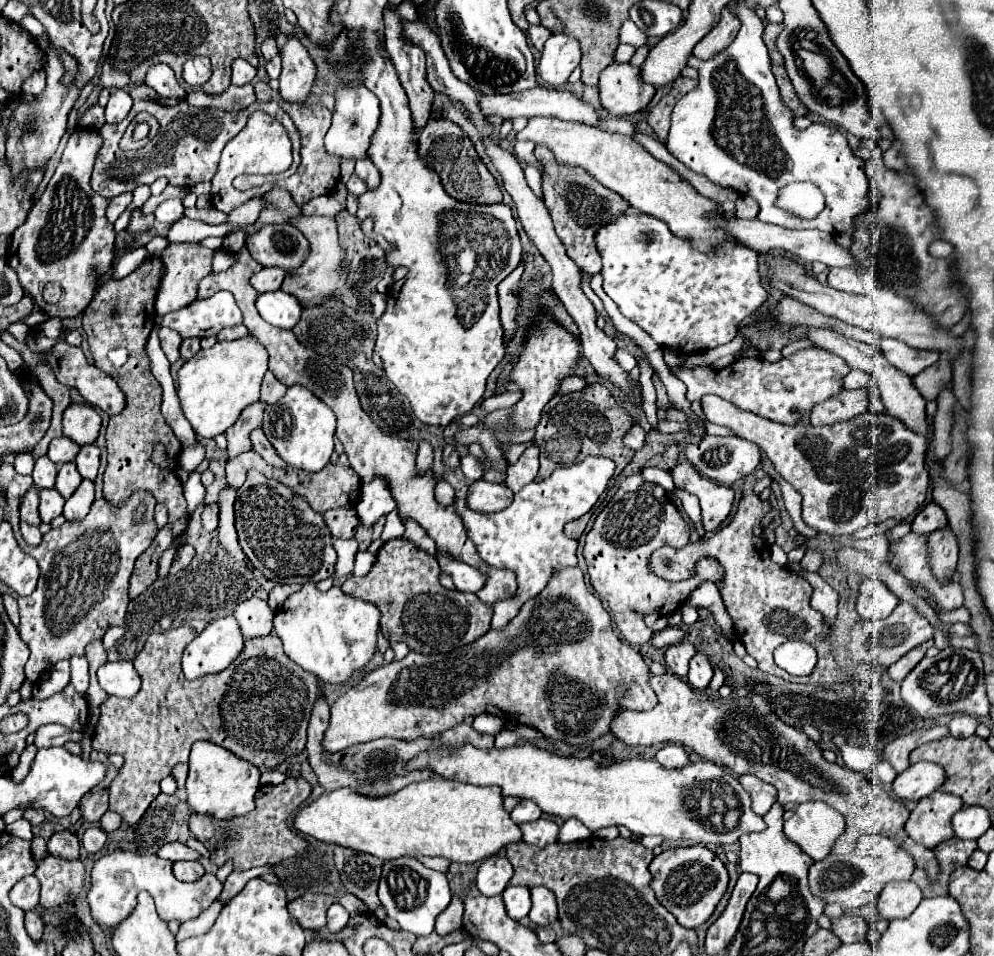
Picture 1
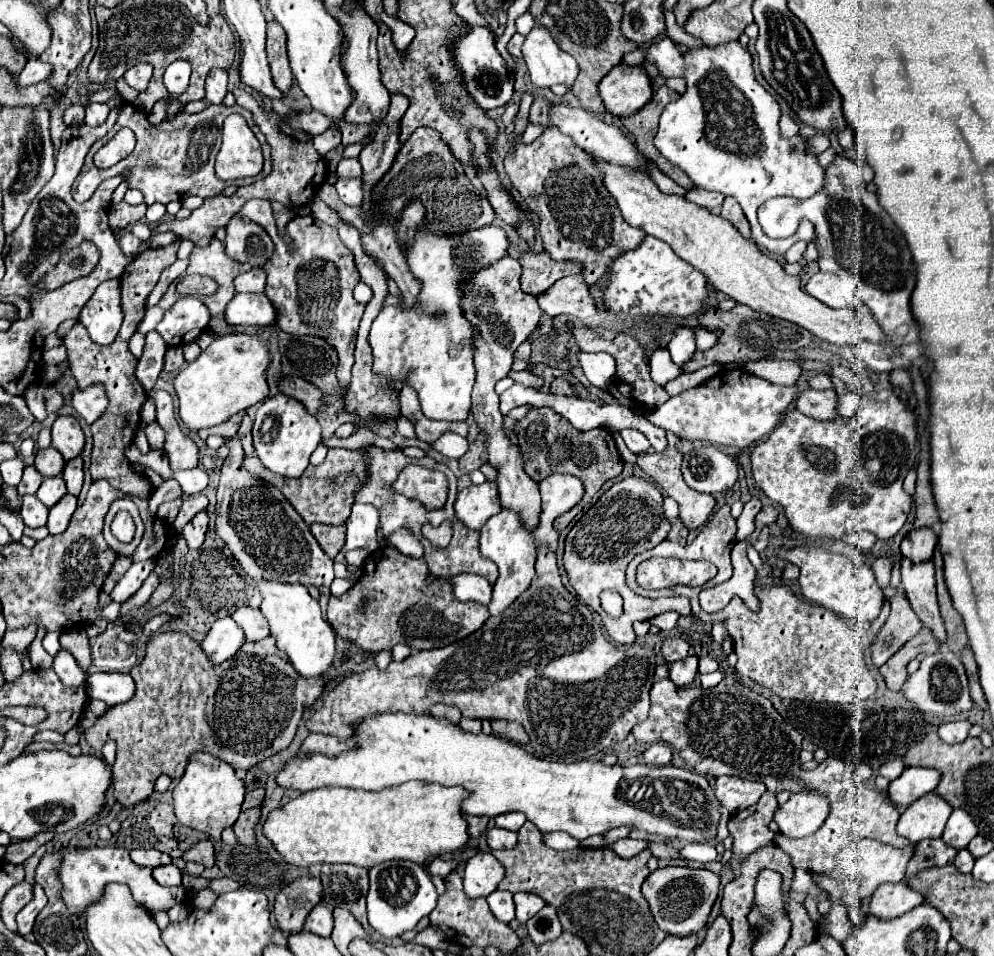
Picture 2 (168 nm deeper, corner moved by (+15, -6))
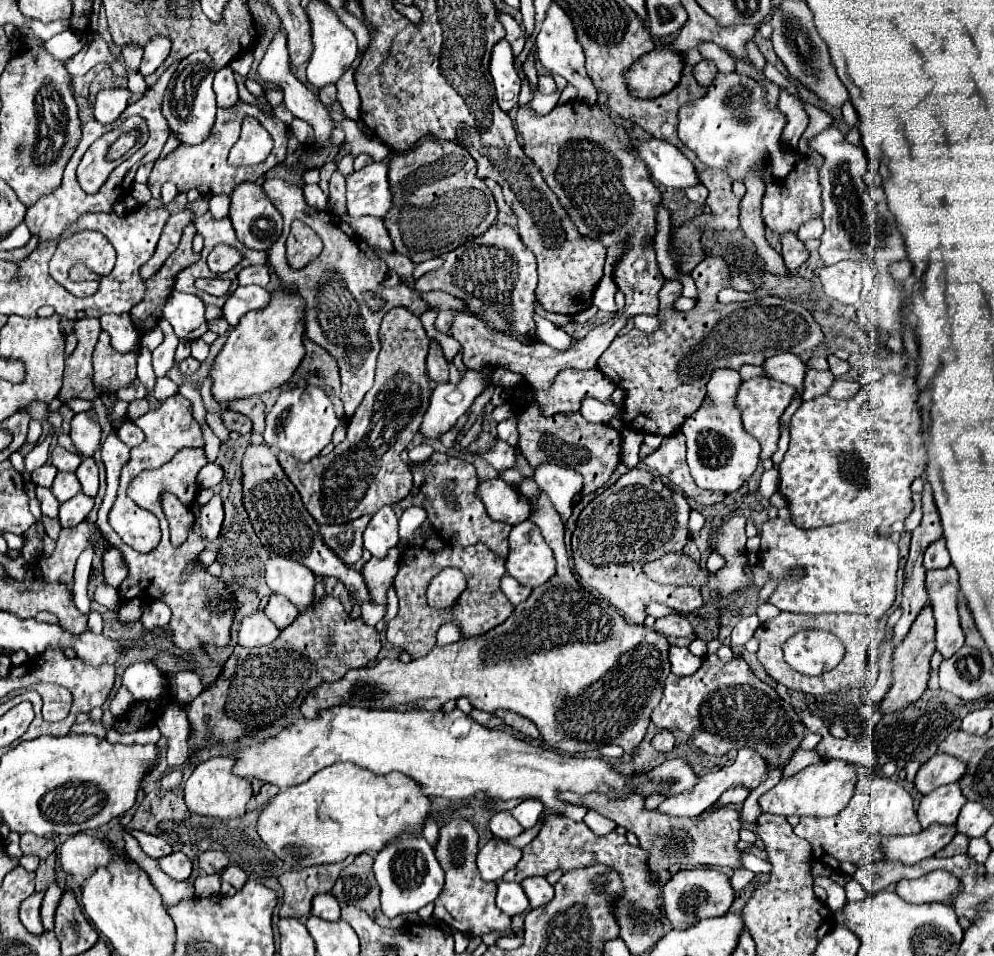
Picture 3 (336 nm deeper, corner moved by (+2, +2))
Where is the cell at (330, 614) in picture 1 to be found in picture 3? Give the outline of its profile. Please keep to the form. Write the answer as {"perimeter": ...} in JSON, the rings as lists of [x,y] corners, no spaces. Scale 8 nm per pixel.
{"perimeter":[[[271,554],[265,566],[265,582],[275,594],[289,598],[299,612],[313,608],[317,602],[313,592],[317,582],[315,574],[299,562]]]}

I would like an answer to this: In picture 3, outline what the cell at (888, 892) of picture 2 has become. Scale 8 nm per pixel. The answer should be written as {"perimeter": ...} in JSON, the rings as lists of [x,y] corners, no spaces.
{"perimeter":[[[935,870],[915,880],[899,880],[895,884],[895,894],[905,898],[909,904],[951,902],[951,894],[957,890],[959,880],[945,870]]]}

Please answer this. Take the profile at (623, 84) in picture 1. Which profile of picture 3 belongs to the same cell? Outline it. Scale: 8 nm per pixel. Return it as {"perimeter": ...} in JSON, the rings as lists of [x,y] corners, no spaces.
{"perimeter":[[[655,48],[641,56],[625,72],[627,86],[637,98],[657,98],[677,86],[683,70],[683,58],[669,48]]]}

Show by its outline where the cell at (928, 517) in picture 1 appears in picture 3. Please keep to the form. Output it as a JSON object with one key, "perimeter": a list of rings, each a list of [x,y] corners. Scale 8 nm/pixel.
{"perimeter":[[[935,540],[935,544],[929,544],[929,548],[925,550],[925,556],[923,556],[923,564],[927,570],[933,570],[933,568],[945,568],[951,564],[951,556],[947,552],[947,546],[945,546],[945,540]]]}

